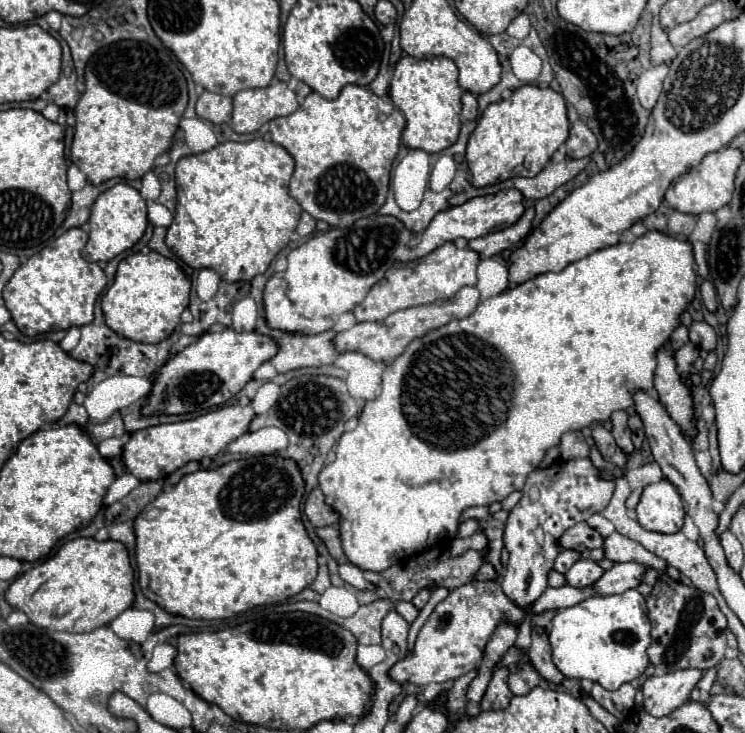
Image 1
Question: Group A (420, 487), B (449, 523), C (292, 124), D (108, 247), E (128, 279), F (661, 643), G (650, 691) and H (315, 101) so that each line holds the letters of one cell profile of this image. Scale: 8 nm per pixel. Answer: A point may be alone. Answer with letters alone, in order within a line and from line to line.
A B
C H
D
E
F
G

